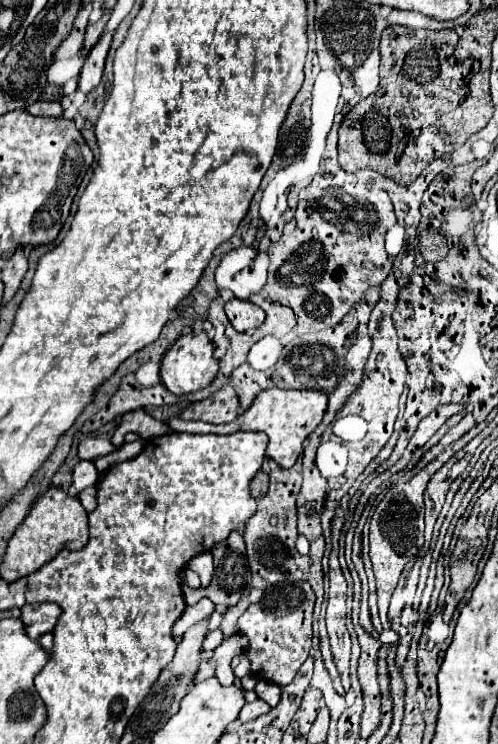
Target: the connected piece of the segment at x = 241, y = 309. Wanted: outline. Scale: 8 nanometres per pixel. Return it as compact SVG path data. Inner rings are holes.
M231 298L225 304L225 314L231 320L231 324L235 326L235 330L247 330L247 328L255 328L265 320L265 312L249 302L249 300L239 300L239 298Z

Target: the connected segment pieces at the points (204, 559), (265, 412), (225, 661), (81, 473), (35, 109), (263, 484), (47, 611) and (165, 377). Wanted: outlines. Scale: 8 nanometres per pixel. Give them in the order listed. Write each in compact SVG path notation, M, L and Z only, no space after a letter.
M209 552L209 554L199 554L199 556L195 556L195 558L187 564L187 568L195 570L195 572L201 576L201 588L207 588L209 582L211 582L211 576L213 576L213 556L211 556L211 552Z
M269 388L263 390L255 396L253 404L237 416L233 422L227 424L209 424L203 421L169 420L167 424L175 432L187 432L195 434L233 434L239 430L257 430L265 432L269 436L269 446L267 446L267 456L275 460L281 468L291 468L299 454L303 452L303 440L319 426L323 414L327 408L327 396L323 392L315 390L281 390L281 388Z
M231 634L215 648L215 660L217 660L215 676L219 678L219 682L223 682L223 686L233 684L235 676L233 676L231 660L235 656L241 656L245 646L247 646L247 638L243 638L243 634Z
M91 460L77 462L75 468L73 468L73 484L71 484L73 490L75 490L75 496L81 490L85 490L87 486L95 486L97 478L99 478L99 472L97 472L97 468L95 468L95 464Z
M37 100L33 104L27 104L25 110L33 116L61 116L59 102L51 102L51 100Z
M261 470L261 472L253 478L253 482L251 482L251 494L253 494L253 498L255 498L255 500L263 498L263 496L267 494L267 488L269 488L269 476Z
M25 604L21 606L19 620L23 622L27 636L31 640L37 640L39 636L55 628L59 614L61 614L61 608L57 604Z
M197 332L197 334L183 334L177 338L177 342L167 350L163 364L161 364L161 382L165 384L165 388L177 396L181 394L191 394L197 392L205 386L211 384L211 380L217 374L217 360L213 358L213 344L207 338L205 332Z

